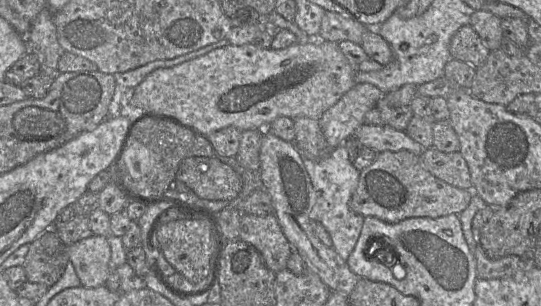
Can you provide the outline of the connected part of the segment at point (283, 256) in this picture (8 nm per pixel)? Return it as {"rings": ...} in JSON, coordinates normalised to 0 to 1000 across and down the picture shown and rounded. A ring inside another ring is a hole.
{"rings":[[[447,699],[442,778],[466,801],[482,833],[494,876],[506,892],[530,876],[540,810],[506,699]]]}

